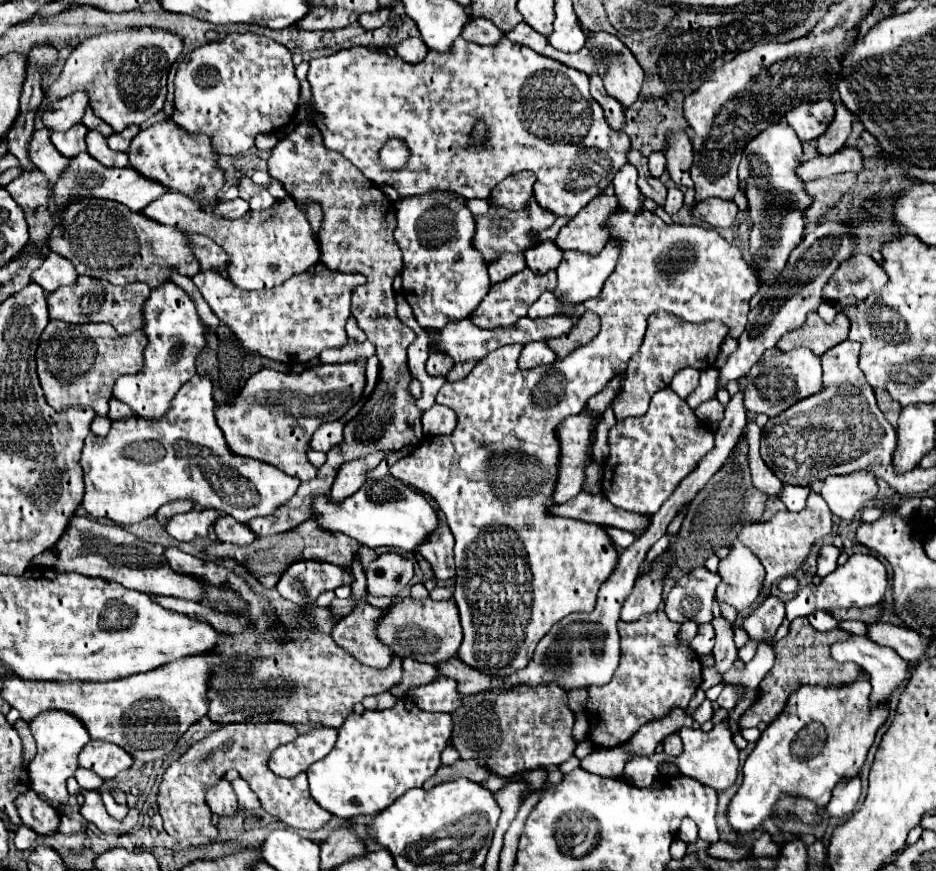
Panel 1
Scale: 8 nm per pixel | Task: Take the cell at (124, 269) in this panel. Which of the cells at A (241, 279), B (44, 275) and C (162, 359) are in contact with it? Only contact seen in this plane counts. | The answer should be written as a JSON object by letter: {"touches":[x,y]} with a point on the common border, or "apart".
{"A":{"touches":[163,223]},"B":{"touches":[66,258]},"C":{"touches":[160,285]}}

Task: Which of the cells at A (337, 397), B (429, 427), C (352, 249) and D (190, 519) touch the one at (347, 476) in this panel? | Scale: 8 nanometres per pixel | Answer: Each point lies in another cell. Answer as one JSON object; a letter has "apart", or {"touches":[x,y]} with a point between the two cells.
{"A":"apart","B":"apart","C":{"touches":[355,458]},"D":"apart"}

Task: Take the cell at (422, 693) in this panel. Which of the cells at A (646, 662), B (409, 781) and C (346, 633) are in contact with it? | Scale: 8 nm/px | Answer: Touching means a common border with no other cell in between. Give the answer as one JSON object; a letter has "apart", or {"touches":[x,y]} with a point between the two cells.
{"A":"apart","B":{"touches":[425,710]},"C":"apart"}

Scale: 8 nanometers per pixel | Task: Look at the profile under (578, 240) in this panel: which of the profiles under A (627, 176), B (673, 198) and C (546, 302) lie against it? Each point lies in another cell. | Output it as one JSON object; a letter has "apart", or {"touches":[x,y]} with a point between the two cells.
{"A":{"touches":[617,201]},"B":"apart","C":"apart"}

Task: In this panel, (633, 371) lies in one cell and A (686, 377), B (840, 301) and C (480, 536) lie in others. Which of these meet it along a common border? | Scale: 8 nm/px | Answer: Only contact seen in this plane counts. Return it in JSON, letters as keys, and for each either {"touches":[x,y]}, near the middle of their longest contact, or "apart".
{"A":{"touches":[681,369]},"B":"apart","C":{"touches":[677,317]}}

